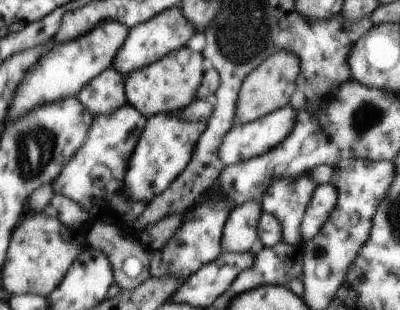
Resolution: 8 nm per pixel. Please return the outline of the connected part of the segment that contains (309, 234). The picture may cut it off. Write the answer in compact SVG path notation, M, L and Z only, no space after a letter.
M333 183L316 186L301 222L302 242L312 240L321 232L337 204L337 189Z

